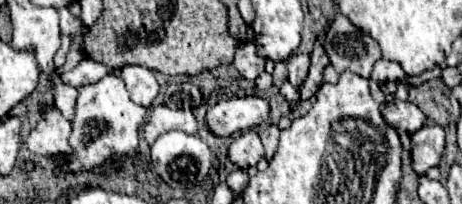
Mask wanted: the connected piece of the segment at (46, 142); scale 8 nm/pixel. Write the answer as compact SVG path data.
M50 109L44 113L42 121L30 131L26 139L26 147L36 155L72 155L74 149L68 143L72 131L72 123L60 115L58 109Z

